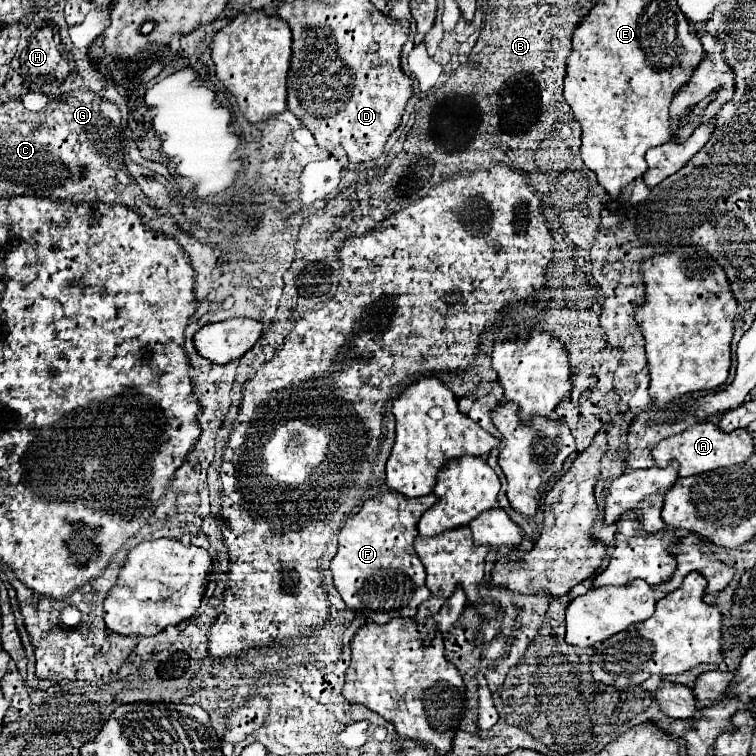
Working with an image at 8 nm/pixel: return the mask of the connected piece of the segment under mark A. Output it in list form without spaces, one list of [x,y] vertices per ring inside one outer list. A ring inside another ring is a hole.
[[[698,422],[676,436],[668,436],[656,444],[652,450],[652,458],[656,466],[668,466],[672,460],[680,464],[680,476],[694,476],[708,470],[716,470],[730,464],[742,464],[752,456],[752,438],[746,430],[736,430],[724,434],[712,422]]]

